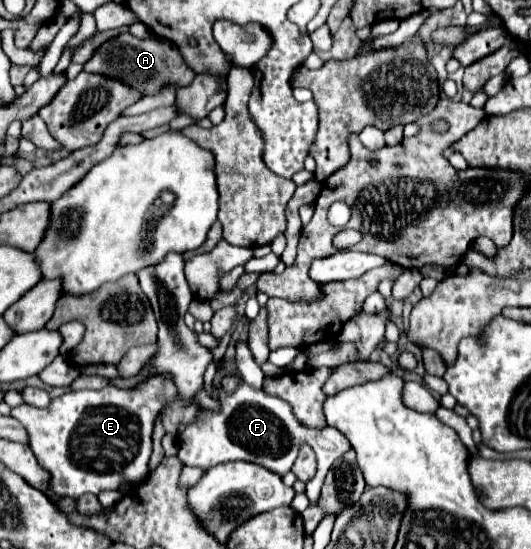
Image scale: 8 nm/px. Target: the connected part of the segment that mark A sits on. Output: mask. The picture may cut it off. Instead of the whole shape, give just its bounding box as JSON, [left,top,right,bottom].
[84,34,194,96]

